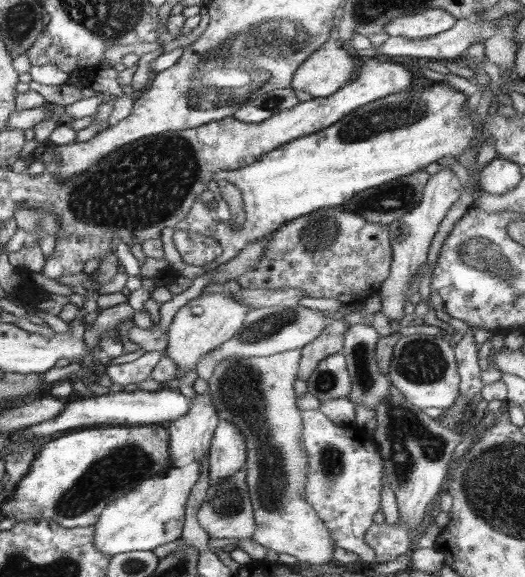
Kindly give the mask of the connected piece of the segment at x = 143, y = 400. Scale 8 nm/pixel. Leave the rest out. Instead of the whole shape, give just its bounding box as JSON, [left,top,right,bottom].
[20,389,191,441]

